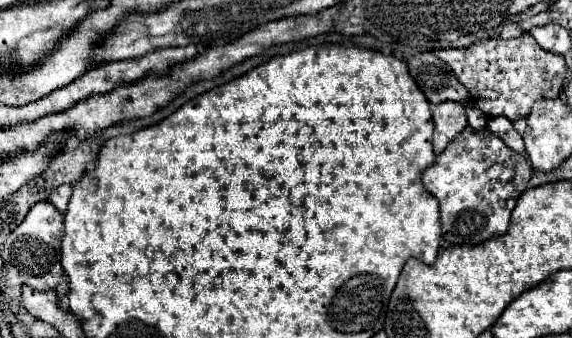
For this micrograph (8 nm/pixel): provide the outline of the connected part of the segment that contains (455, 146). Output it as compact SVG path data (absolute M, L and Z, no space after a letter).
M466 127L434 161L432 167L428 167L422 173L422 183L426 187L426 191L430 195L434 195L440 203L440 223L442 223L442 235L446 241L450 241L452 245L474 245L474 243L482 243L484 239L490 239L492 235L500 235L506 231L508 221L510 221L510 213L516 205L516 199L522 195L522 191L528 189L528 177L532 167L528 165L528 161L514 153L506 143L496 137L494 133L490 133L488 129L480 129L474 131L470 127Z

